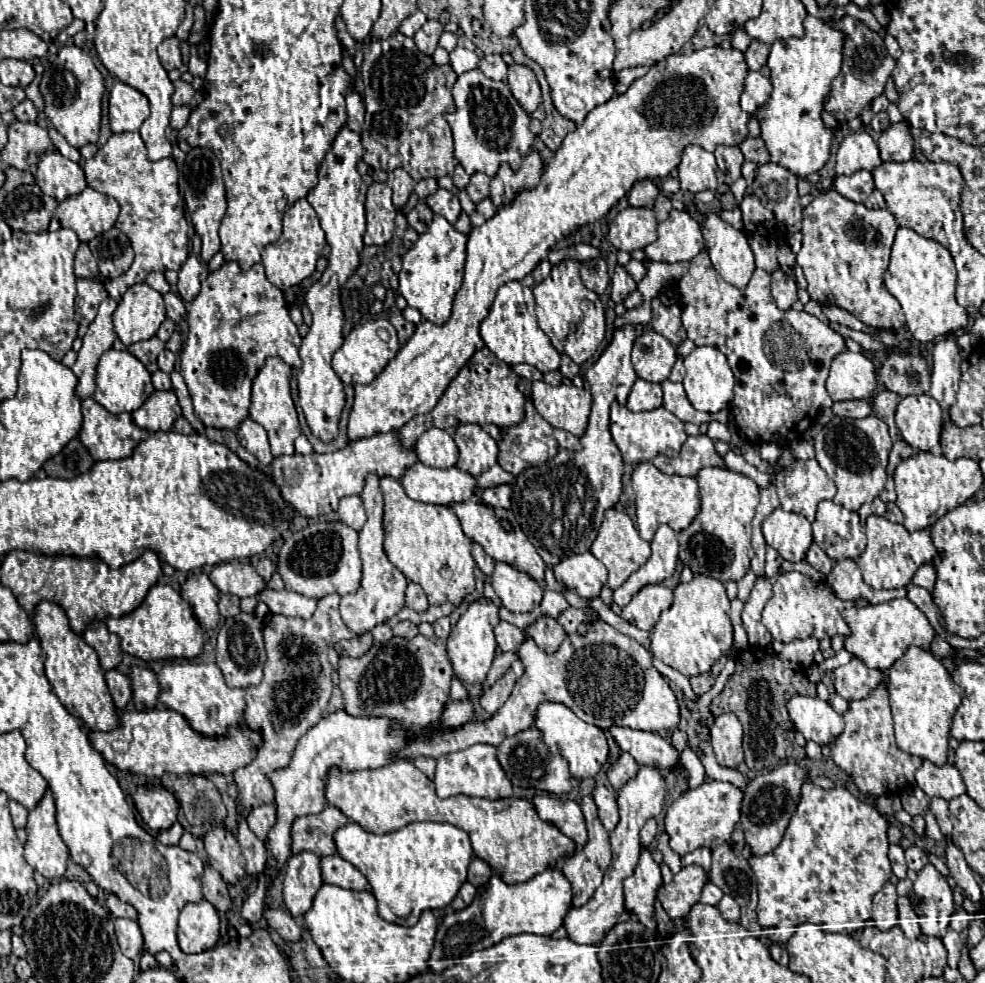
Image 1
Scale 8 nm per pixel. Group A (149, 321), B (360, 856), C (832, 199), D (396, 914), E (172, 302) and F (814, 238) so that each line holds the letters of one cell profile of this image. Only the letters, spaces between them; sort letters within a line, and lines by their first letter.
A
B D
C F
E

